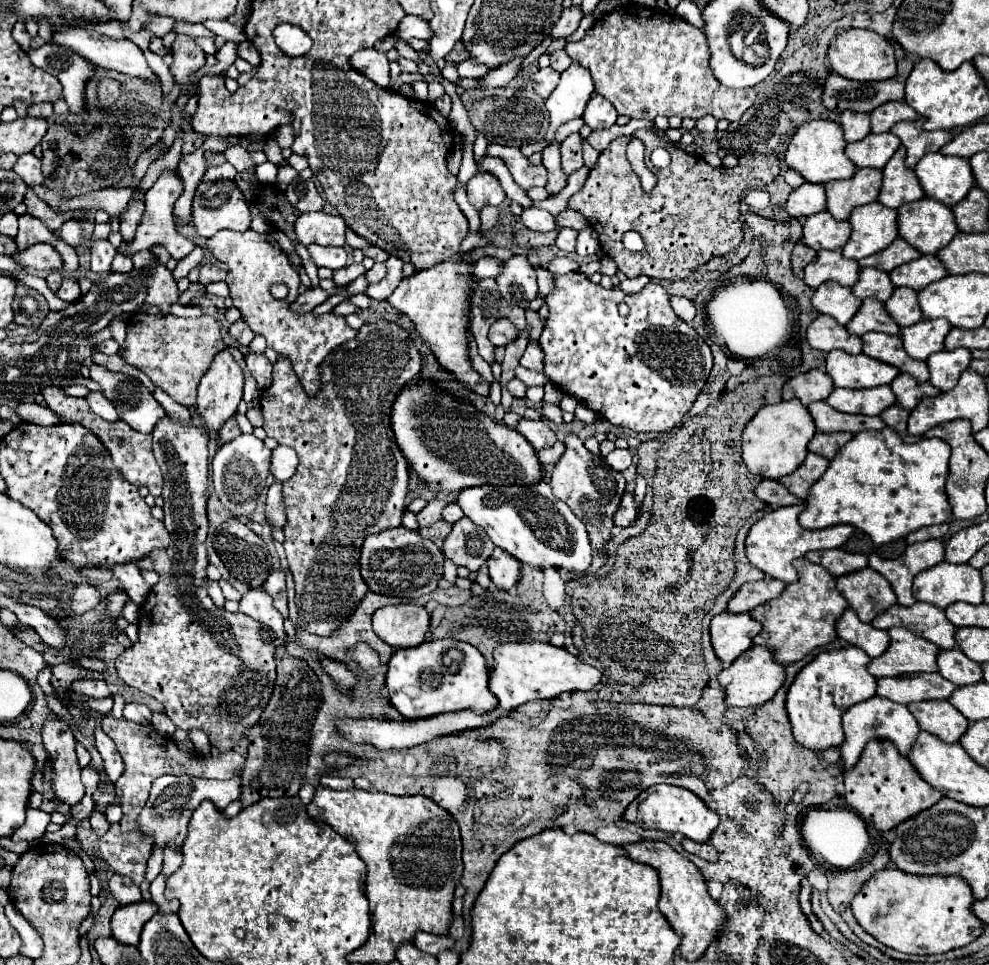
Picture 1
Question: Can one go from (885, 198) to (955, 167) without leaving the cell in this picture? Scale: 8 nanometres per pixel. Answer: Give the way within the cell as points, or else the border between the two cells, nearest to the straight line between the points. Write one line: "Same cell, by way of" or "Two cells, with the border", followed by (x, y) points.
Two cells, with the border (914, 169), (919, 184), (922, 186), (923, 192), (925, 193), (925, 197)

